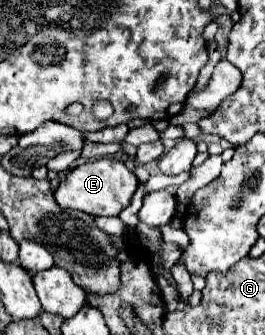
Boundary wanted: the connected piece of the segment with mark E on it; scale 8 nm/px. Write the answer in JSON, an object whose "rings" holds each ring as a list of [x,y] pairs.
{"rings":[[[99,158],[73,168],[57,186],[55,200],[65,210],[81,210],[93,216],[119,216],[123,208],[129,206],[139,182],[135,174],[119,160]]]}

